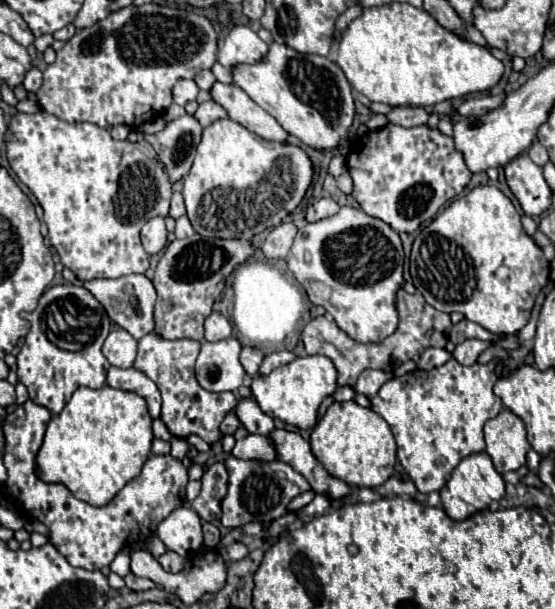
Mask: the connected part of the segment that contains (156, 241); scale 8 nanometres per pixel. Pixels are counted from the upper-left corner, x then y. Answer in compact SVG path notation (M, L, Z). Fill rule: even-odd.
M156 216L150 218L142 230L140 230L140 238L142 238L142 246L148 254L158 254L164 246L166 246L166 226L164 226L164 218Z

